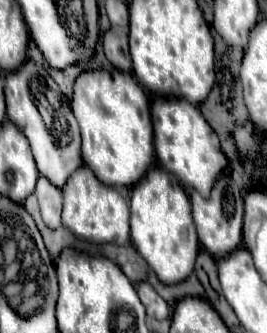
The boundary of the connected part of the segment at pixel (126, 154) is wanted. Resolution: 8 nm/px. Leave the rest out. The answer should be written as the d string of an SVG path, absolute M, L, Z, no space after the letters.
M87 70L83 74L79 74L77 82L75 82L75 90L73 90L73 98L71 98L71 110L79 122L79 128L81 128L81 140L83 140L83 162L95 172L97 180L107 184L107 186L133 186L137 184L145 172L149 170L149 166L153 164L155 160L155 152L153 152L153 124L151 124L151 112L149 112L149 98L147 94L143 92L143 88L137 84L137 80L131 76L131 74L123 74L121 70Z

